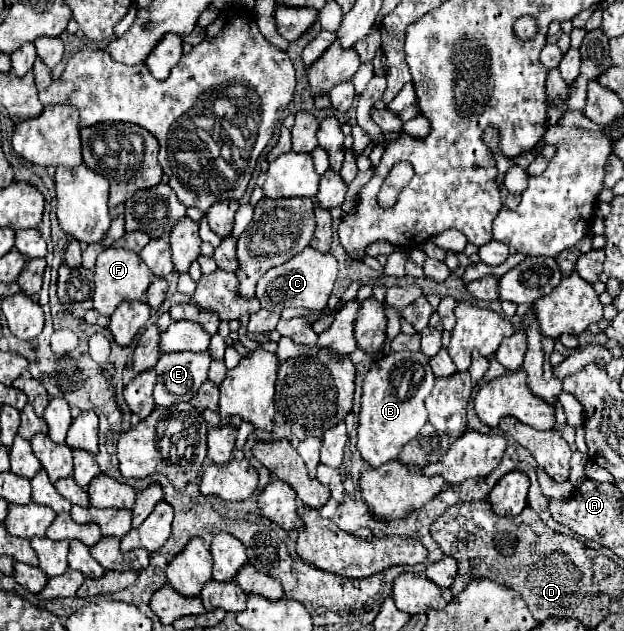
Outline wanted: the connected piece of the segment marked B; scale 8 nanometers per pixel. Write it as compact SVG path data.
M397 351L371 363L363 381L357 427L357 449L371 467L381 467L387 461L397 459L401 447L417 437L427 423L427 407L423 401L431 393L433 383L435 377L429 369L429 357L421 351Z

